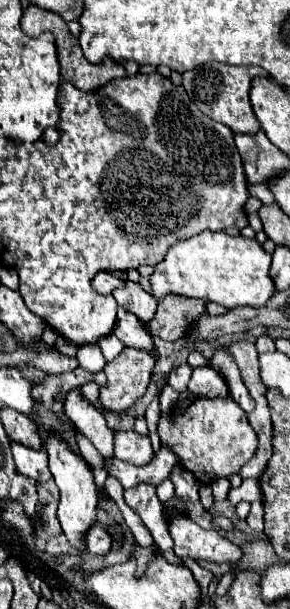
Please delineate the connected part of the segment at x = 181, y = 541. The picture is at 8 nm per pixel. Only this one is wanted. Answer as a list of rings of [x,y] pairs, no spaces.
[[[185,514],[167,518],[167,522],[177,556],[217,562],[237,562],[241,558],[241,548],[225,540],[221,534],[221,530],[233,530],[231,520],[223,516],[213,516],[215,530],[203,530]]]

